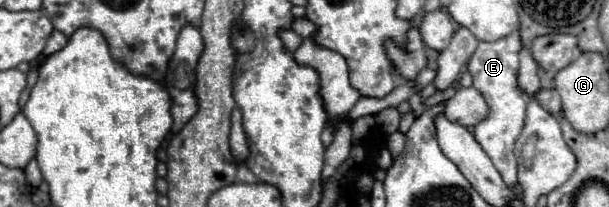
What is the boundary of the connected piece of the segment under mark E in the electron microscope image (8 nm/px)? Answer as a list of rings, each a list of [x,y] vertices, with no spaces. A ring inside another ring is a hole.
[[[499,39],[499,41],[493,41],[493,43],[481,41],[477,51],[473,53],[473,57],[469,59],[467,69],[473,75],[473,87],[477,87],[485,95],[485,101],[489,103],[489,109],[491,109],[489,117],[483,119],[473,129],[473,137],[477,139],[481,149],[489,155],[495,169],[501,173],[503,181],[509,187],[513,187],[517,183],[517,161],[515,161],[515,155],[513,155],[513,145],[515,145],[517,135],[521,133],[523,119],[525,119],[525,109],[527,109],[527,101],[517,87],[519,57],[517,57],[517,53],[507,49],[505,39]]]

